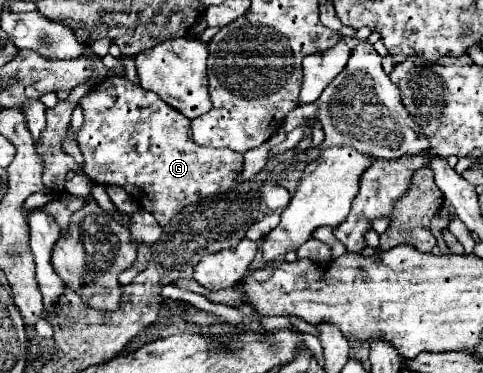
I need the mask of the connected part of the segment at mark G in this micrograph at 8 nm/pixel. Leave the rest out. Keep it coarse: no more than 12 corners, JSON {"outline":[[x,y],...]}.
{"outline":[[126,78],[80,100],[78,146],[166,226],[244,156]]}

